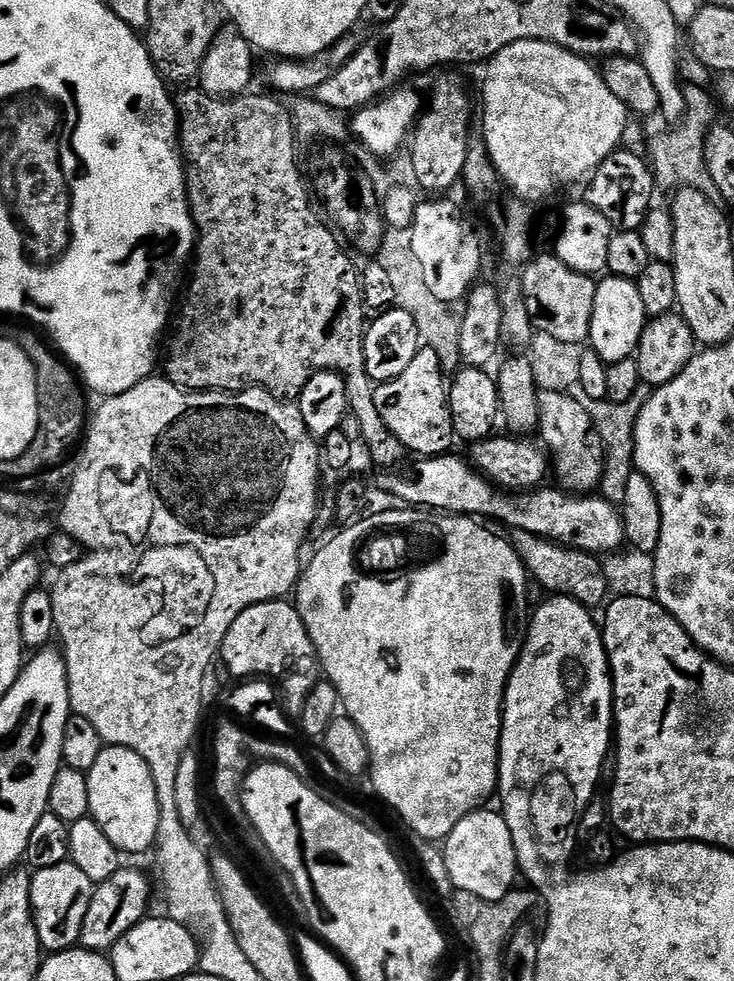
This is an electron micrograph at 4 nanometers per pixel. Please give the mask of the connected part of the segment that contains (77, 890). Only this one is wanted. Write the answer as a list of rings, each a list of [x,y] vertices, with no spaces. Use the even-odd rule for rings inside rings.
[[[71,862],[39,869],[32,876],[30,886],[32,921],[38,930],[40,947],[45,953],[64,954],[79,945],[82,922],[86,922],[86,910],[90,910],[93,891],[92,880],[86,878],[86,874],[82,874],[82,870],[78,870],[78,866],[74,866]]]

